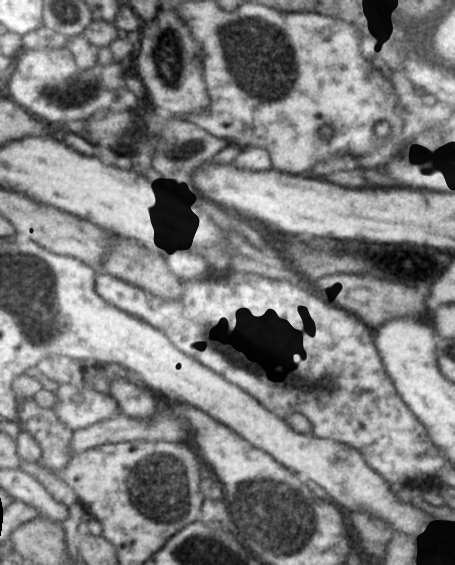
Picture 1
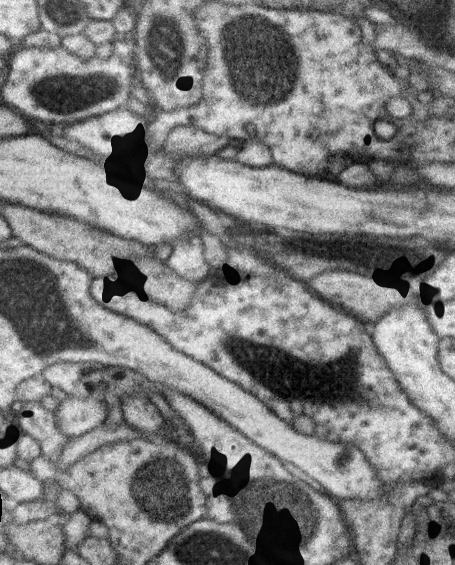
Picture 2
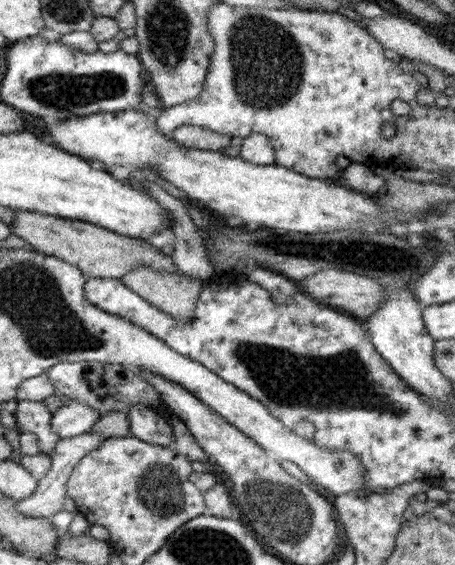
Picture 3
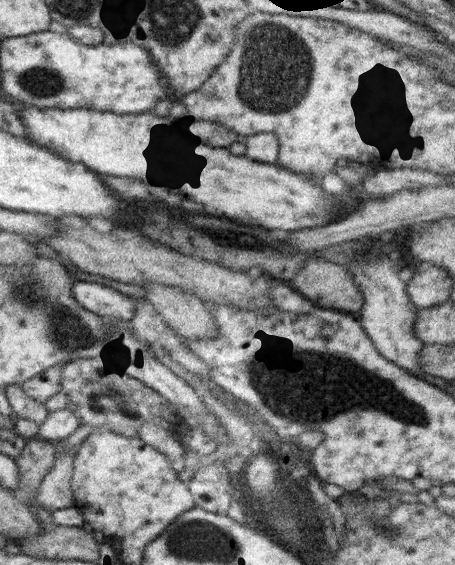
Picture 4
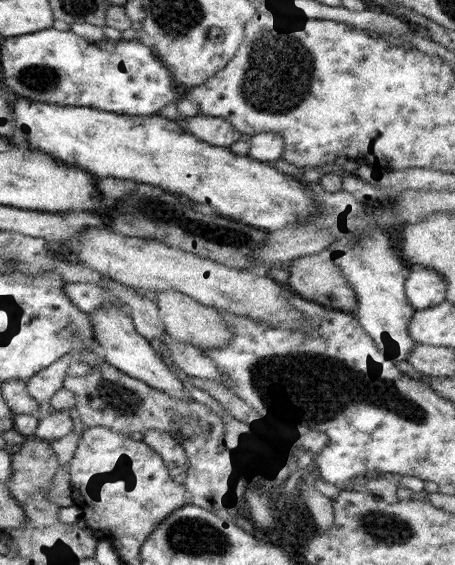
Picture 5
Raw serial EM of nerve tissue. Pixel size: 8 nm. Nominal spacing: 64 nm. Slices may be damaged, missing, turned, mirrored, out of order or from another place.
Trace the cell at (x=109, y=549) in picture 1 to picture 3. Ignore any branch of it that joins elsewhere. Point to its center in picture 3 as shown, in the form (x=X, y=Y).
(x=95, y=553)

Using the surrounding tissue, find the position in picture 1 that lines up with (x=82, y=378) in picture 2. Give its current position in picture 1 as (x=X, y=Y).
(x=80, y=375)

